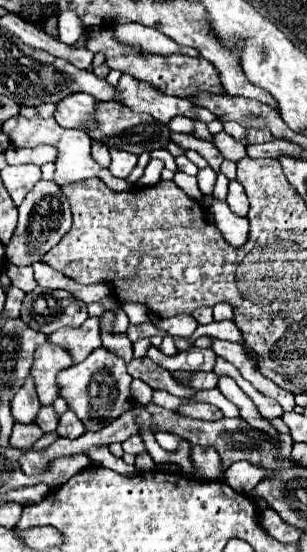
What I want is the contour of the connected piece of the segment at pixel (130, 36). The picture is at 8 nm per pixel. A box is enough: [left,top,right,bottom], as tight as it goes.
[112,23,198,57]

